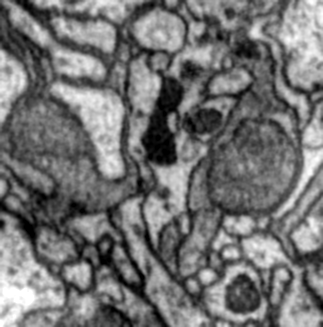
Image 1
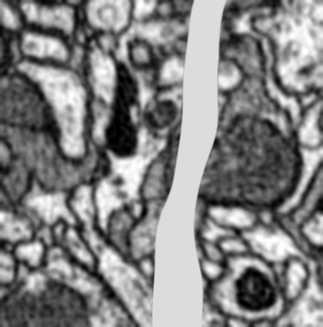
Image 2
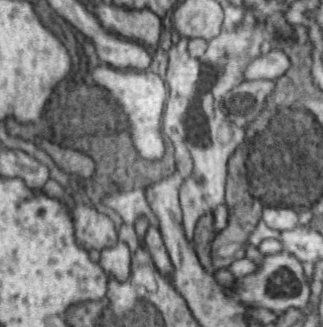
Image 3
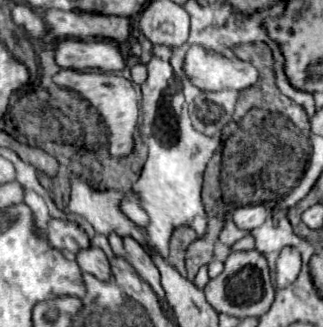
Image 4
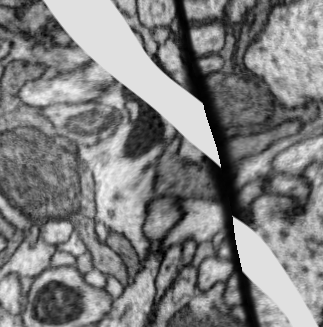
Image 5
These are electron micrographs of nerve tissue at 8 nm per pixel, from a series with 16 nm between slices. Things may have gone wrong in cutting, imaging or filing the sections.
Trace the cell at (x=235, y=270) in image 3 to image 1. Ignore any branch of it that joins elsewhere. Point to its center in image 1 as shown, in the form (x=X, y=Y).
(x=207, y=276)

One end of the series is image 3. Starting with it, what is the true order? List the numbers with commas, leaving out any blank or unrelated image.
3, 1, 2, 5, 4

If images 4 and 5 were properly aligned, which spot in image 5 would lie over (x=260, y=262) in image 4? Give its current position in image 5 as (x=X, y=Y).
(x=39, y=282)

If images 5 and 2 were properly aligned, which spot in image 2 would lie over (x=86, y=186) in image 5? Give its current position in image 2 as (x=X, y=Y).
(x=156, y=172)

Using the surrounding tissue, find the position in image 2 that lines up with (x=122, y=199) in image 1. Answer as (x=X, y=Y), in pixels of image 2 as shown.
(x=77, y=183)

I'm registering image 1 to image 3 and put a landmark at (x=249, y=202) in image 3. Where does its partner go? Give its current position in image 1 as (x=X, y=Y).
(x=210, y=208)

